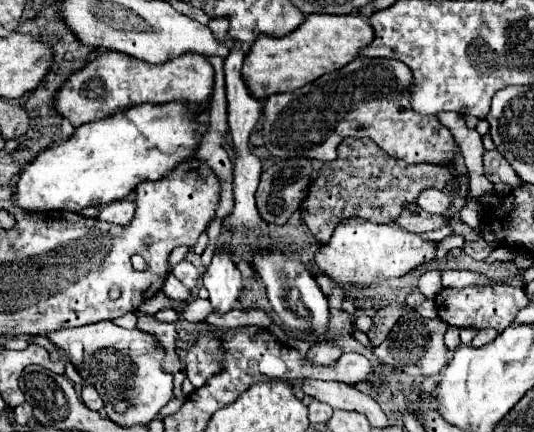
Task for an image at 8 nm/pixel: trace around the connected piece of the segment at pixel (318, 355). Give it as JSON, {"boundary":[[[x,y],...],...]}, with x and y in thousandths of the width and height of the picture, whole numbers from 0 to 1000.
{"boundary":[[[607,792],[607,796],[584,796],[584,806],[577,810],[573,829],[581,843],[592,843],[592,847],[618,847],[625,843],[633,829],[637,829],[637,806],[618,796],[618,792]]]}

